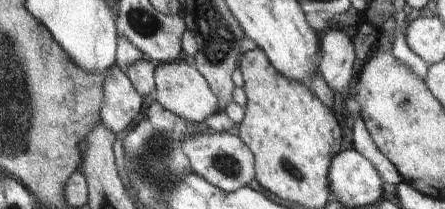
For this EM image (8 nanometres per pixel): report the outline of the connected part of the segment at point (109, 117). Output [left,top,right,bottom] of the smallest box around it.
[101,64,141,136]

